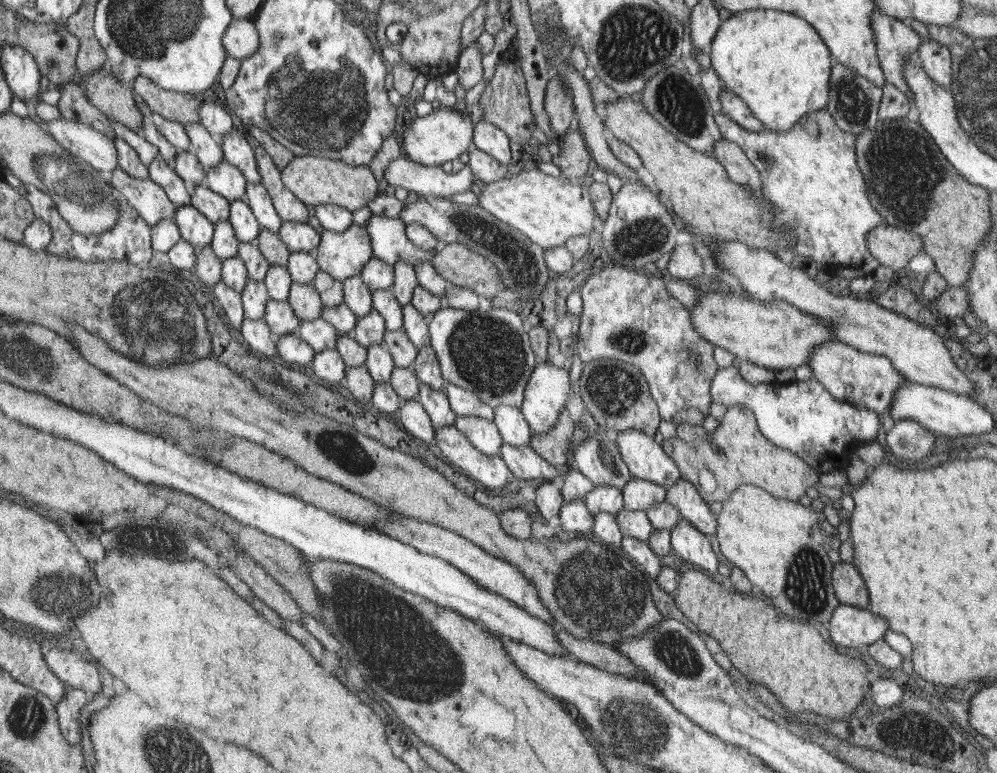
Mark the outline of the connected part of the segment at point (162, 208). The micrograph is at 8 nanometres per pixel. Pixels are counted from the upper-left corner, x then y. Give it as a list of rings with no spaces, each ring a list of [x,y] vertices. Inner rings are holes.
[[[120,167],[106,175],[108,184],[116,190],[117,195],[126,200],[152,227],[162,220],[174,220],[174,204],[168,199],[166,191],[150,177],[136,178]]]

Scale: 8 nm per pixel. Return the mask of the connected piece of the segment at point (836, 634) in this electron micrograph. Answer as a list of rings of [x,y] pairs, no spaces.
[[[839,605],[832,614],[829,634],[837,645],[867,648],[888,630],[888,621],[868,609]]]

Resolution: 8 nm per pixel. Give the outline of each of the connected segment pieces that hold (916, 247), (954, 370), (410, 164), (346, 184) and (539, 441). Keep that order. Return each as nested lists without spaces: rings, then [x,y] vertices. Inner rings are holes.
[[[882,224],[866,235],[867,245],[872,256],[880,264],[901,273],[908,262],[924,251],[922,237],[915,232]]]
[[[717,240],[710,246],[710,252],[717,266],[726,274],[739,278],[754,299],[762,302],[784,299],[802,312],[824,319],[830,324],[836,341],[864,353],[885,356],[908,381],[946,389],[965,397],[975,394],[973,380],[953,361],[941,332],[883,308],[873,300],[850,298],[843,293],[832,295],[823,286],[823,280],[812,279],[806,270],[796,268],[770,250]]]
[[[404,156],[391,161],[383,176],[388,181],[390,192],[400,186],[421,197],[435,198],[470,191],[475,179],[469,164],[465,164],[456,174],[450,174],[443,166],[418,164]]]
[[[294,156],[281,170],[284,186],[291,190],[304,205],[312,207],[336,204],[350,212],[364,208],[376,199],[378,182],[367,165],[349,165],[340,159],[329,157]]]
[[[562,409],[553,427],[546,432],[531,433],[531,447],[552,466],[564,471],[567,468],[568,452],[572,448],[575,422],[568,409]]]

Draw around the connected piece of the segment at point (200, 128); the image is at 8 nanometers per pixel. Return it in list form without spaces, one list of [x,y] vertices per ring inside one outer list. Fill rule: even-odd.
[[[192,122],[192,124],[188,124],[184,128],[191,143],[189,152],[198,157],[203,167],[208,169],[224,160],[220,146],[212,140],[212,136],[202,124]]]

